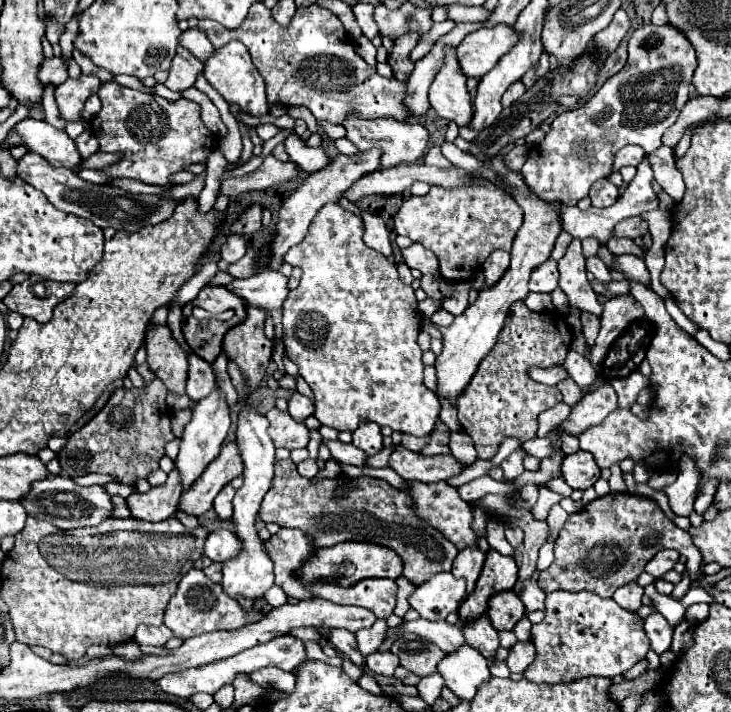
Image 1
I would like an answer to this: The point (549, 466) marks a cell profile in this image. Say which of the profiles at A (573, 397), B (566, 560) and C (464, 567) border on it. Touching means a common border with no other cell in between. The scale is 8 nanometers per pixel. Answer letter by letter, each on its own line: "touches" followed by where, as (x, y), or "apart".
A: apart
B: apart
C: apart

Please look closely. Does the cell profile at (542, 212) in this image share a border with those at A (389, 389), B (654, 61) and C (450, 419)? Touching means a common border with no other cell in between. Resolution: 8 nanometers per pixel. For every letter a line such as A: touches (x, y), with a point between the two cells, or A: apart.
A: touches (436, 395)
B: touches (534, 193)
C: touches (448, 401)

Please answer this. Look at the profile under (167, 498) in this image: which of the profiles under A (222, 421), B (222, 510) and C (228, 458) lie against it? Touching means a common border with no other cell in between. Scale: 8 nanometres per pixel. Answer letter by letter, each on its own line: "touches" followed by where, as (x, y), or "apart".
A: touches (180, 477)
B: apart
C: touches (179, 498)

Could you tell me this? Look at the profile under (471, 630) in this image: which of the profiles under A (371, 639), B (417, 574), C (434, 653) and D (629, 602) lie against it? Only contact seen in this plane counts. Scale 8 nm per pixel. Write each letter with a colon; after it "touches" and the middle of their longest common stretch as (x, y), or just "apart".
A: apart
B: apart
C: apart
D: apart

